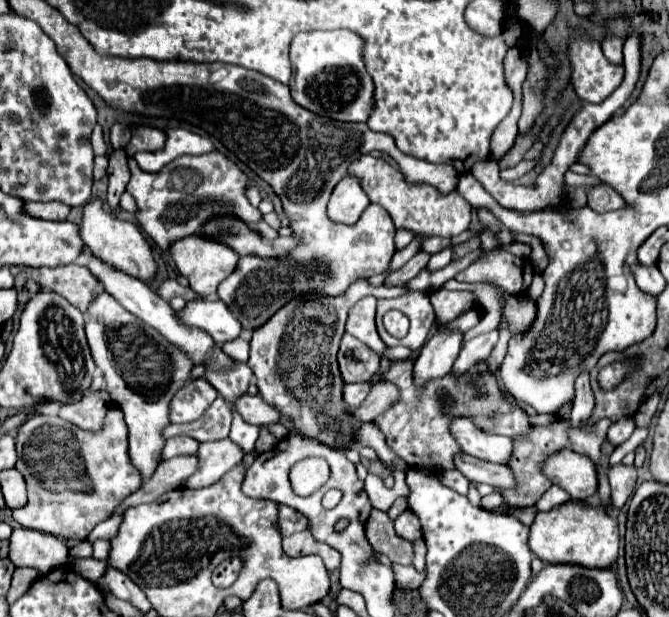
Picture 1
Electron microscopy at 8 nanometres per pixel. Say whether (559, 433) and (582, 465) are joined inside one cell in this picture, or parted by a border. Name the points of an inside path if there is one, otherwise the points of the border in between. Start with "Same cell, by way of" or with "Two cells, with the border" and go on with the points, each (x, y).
Two cells, with the border (554, 484), (552, 479), (543, 471), (544, 464), (547, 459), (551, 458), (551, 455), (564, 451), (569, 447)

